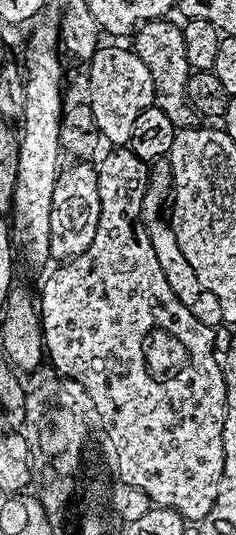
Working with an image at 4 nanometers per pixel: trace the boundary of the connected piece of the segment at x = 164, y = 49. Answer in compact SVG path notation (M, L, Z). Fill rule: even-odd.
M162 18L142 24L132 33L131 47L139 58L143 58L147 70L151 70L155 107L163 110L163 114L167 114L167 118L171 118L171 122L180 130L194 127L199 117L187 98L187 78L191 69L187 62L187 49L183 43L183 27L180 23L172 24L171 21L172 19Z

